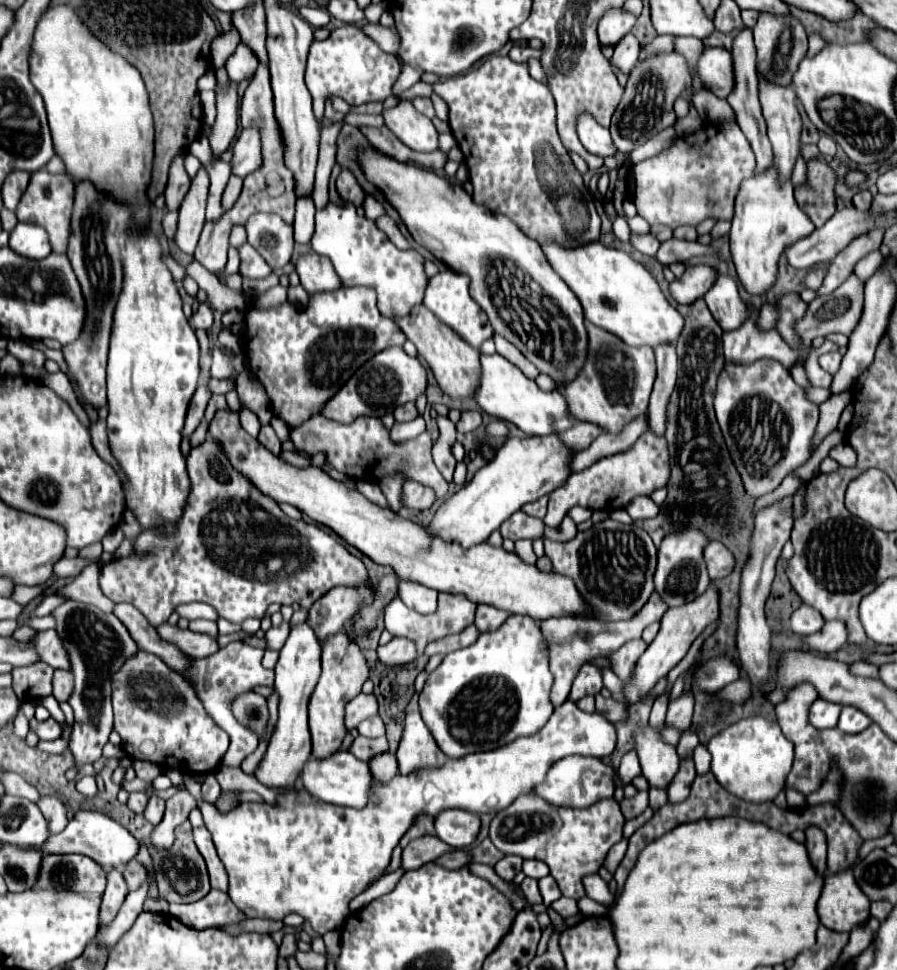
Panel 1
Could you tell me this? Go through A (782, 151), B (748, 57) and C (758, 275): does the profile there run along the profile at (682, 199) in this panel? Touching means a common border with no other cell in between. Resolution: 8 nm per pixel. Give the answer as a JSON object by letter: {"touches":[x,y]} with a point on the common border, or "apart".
{"A":"apart","B":{"touches":[748,142]},"C":{"touches":[738,192]}}

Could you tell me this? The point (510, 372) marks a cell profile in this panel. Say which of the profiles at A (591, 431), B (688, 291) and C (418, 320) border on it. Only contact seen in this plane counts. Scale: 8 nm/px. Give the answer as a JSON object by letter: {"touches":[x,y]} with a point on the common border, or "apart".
{"A":{"touches":[568,428]},"B":"apart","C":{"touches":[479,376]}}

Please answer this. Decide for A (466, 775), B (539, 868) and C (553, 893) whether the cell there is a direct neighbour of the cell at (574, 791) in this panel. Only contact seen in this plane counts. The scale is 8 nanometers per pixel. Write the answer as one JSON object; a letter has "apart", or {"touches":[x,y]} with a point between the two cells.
{"A":{"touches":[561,759]},"B":"apart","C":"apart"}

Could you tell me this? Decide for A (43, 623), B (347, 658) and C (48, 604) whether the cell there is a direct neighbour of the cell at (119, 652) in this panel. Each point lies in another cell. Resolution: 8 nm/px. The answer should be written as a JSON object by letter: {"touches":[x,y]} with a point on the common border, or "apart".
{"A":{"touches":[55,620]},"B":"apart","C":{"touches":[60,605]}}

